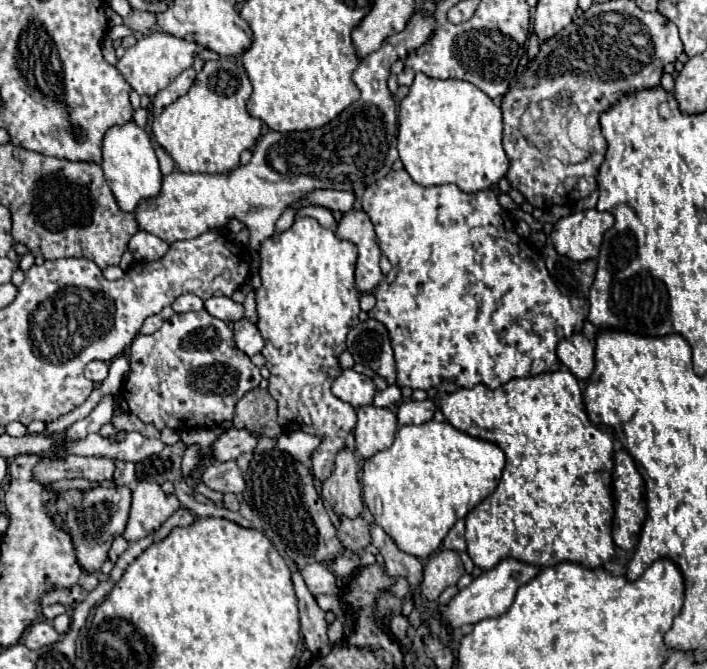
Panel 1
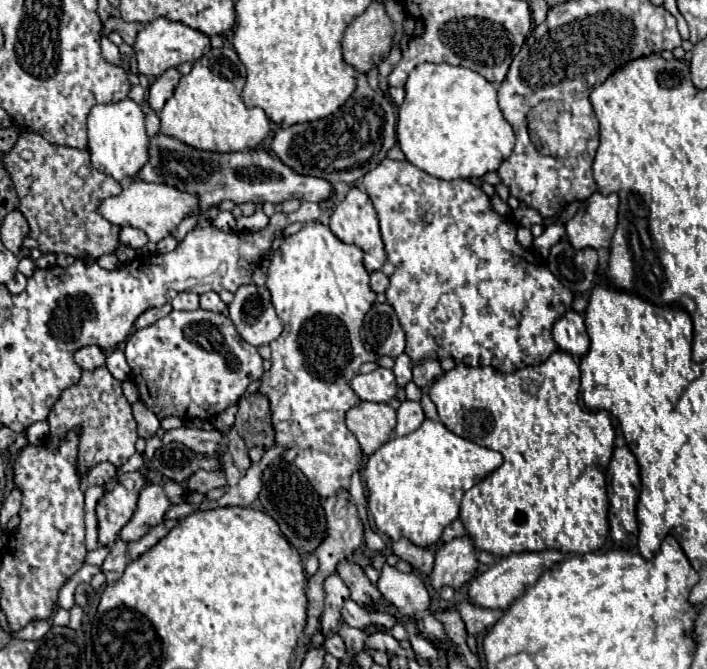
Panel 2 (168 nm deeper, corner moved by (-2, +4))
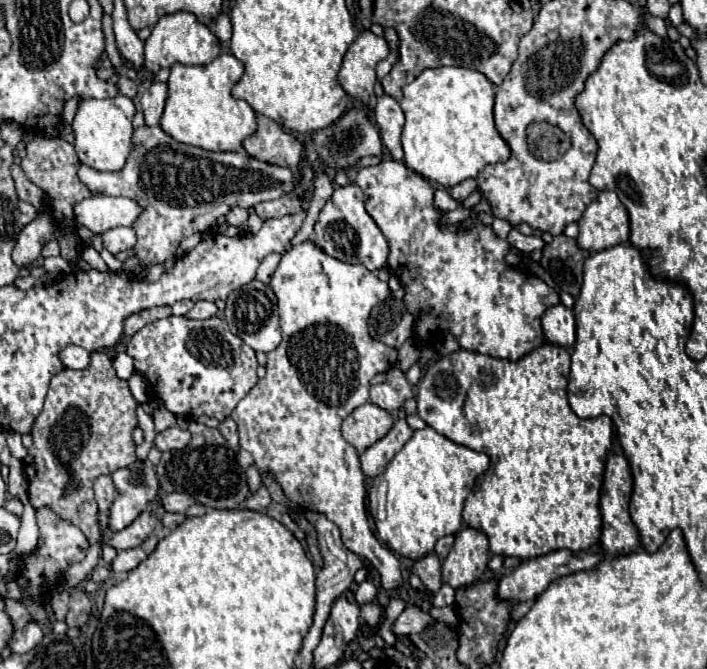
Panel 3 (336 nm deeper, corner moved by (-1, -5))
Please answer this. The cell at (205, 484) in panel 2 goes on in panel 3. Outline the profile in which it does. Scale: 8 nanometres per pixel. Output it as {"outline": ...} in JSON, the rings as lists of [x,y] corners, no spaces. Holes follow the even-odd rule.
{"outline":[[[171,493],[171,495],[163,497],[165,511],[173,511],[173,513],[185,513],[193,503],[195,503],[195,499],[187,493]]]}

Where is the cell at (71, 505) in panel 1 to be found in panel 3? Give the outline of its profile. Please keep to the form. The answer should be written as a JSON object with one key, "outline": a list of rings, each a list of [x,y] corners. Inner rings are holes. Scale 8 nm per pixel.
{"outline":[[[133,463],[113,475],[117,497],[109,509],[109,529],[121,531],[131,525],[137,515],[157,497],[159,481],[155,467],[149,463]]]}

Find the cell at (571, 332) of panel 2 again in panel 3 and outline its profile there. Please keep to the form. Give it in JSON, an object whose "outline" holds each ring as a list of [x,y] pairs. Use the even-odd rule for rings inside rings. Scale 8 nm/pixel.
{"outline":[[[555,305],[547,309],[541,319],[545,339],[553,345],[571,349],[575,345],[575,315],[571,309],[563,305]]]}

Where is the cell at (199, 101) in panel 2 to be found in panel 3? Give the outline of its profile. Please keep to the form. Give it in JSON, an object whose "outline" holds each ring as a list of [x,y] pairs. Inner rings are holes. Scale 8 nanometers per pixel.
{"outline":[[[221,53],[209,65],[173,65],[169,75],[169,97],[161,117],[161,129],[175,141],[207,151],[239,151],[243,141],[257,131],[257,117],[245,101],[231,97],[233,85],[243,75],[243,63],[231,53]]]}

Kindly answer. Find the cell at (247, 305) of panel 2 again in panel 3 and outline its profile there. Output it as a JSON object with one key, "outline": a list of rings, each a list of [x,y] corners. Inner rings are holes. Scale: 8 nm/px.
{"outline":[[[253,279],[251,283],[243,285],[235,293],[227,297],[227,307],[225,307],[225,321],[237,337],[243,339],[253,351],[263,351],[269,353],[281,343],[281,329],[279,329],[279,315],[277,315],[277,299],[271,291],[269,285],[263,285],[261,281]]]}

